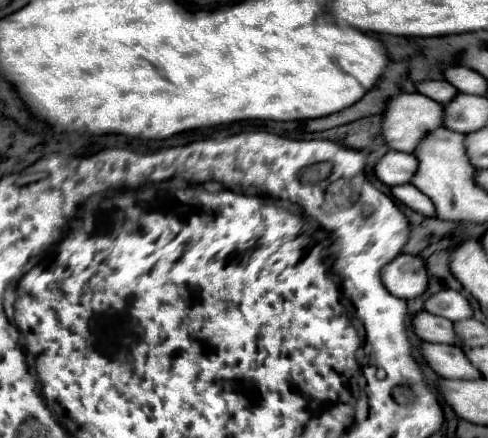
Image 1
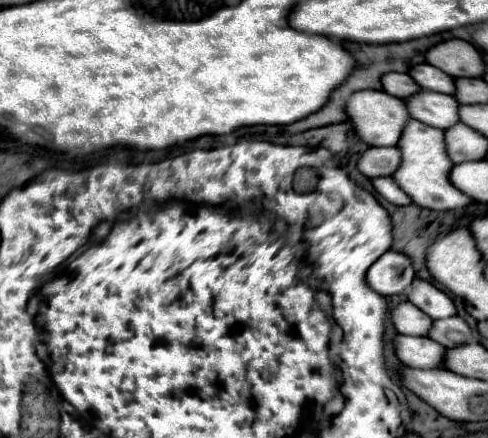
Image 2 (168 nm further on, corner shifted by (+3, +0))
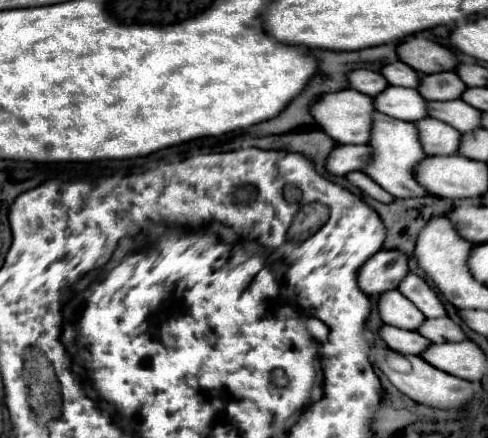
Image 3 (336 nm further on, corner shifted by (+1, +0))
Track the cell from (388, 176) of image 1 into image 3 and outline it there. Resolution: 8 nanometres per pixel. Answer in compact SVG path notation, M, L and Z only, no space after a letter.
M338 146L332 150L326 170L330 174L350 174L354 170L362 170L372 160L370 146Z

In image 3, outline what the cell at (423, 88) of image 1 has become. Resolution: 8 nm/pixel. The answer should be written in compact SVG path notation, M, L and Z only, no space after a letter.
M354 70L352 74L348 74L348 80L350 80L350 88L358 92L366 92L368 96L378 96L390 86L380 72L372 72L372 70Z

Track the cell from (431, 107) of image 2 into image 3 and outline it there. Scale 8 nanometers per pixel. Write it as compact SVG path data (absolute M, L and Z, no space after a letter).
M386 88L382 96L374 98L374 104L378 104L378 112L406 122L418 122L430 116L428 100L414 88Z

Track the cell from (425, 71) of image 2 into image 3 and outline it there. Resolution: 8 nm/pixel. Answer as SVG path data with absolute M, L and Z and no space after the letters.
M392 62L392 64L384 66L382 74L386 76L386 80L390 80L390 86L415 89L418 88L418 84L422 80L422 74L404 62Z

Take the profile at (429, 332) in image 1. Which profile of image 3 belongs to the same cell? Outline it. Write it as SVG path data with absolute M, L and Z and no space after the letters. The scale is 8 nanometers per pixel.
M398 290L380 296L378 312L384 324L402 330L418 330L426 320L426 316L422 316L422 312L418 312L418 308L414 308L414 304L410 304L410 300L406 300L406 296L402 296Z

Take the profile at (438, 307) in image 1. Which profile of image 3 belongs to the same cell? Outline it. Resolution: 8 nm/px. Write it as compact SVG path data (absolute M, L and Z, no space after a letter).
M408 274L406 280L402 280L402 284L398 286L398 290L412 302L416 304L416 308L426 316L426 318L438 318L438 316L446 316L444 304L440 302L440 298L436 296L436 292L416 274Z

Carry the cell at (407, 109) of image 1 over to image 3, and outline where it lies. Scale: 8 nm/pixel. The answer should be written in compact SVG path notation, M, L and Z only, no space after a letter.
M352 88L334 92L334 94L326 94L312 106L312 116L316 118L316 122L322 126L322 130L328 136L338 140L340 144L346 144L346 142L370 142L376 112L378 110L374 106L374 98L370 98L370 96L366 96L366 94L358 92L358 90L352 90Z

